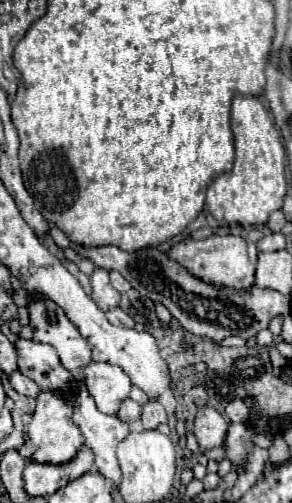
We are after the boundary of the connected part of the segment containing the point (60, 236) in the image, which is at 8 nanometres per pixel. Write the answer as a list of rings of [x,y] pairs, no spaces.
[[[47,222],[47,224],[49,224],[49,234],[53,236],[55,244],[57,244],[59,248],[63,248],[63,250],[65,250],[65,248],[71,244],[71,240],[69,240],[69,238],[67,238],[67,236],[65,236],[65,234],[63,234],[63,232],[53,224],[53,222]]]

